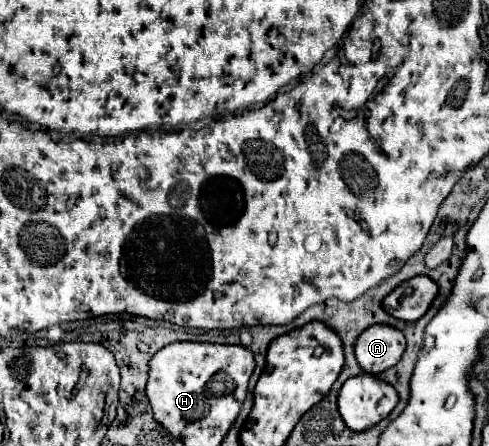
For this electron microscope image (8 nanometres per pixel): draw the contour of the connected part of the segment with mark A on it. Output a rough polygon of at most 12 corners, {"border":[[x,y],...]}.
{"border":[[386,324],[366,328],[354,356],[366,374],[398,364],[404,334]]}

